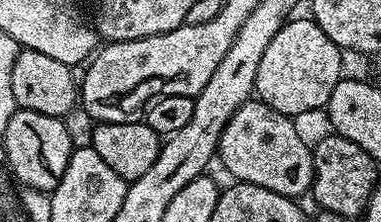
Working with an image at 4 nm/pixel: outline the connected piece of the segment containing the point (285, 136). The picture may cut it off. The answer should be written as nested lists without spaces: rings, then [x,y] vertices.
[[[251,98],[235,114],[219,138],[217,156],[221,164],[233,175],[234,181],[263,186],[275,194],[294,198],[308,193],[313,187],[313,149],[301,137],[290,117],[271,110],[262,100]]]

